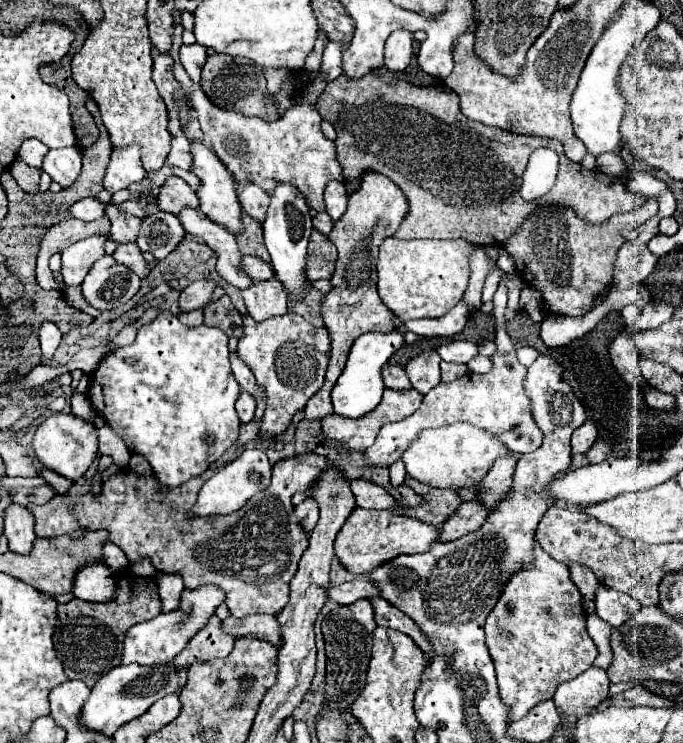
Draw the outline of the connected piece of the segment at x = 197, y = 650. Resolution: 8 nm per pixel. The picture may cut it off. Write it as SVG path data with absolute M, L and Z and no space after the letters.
M211 618L209 624L189 640L183 652L173 658L173 664L177 668L185 668L185 666L191 666L195 660L225 658L231 654L233 642L235 638L221 628L221 620Z

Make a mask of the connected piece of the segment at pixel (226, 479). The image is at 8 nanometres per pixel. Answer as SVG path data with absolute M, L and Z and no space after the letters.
M259 448L245 450L237 460L223 466L213 478L209 478L203 484L203 488L199 492L199 498L197 498L197 502L195 502L195 506L191 508L189 514L197 514L197 516L231 514L231 512L239 510L251 496L265 490L269 486L269 482L271 482L271 464L269 464L267 454L263 454Z

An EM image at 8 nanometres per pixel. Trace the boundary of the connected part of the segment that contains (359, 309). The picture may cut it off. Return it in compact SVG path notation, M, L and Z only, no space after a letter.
M365 172L365 176L361 178L361 186L349 196L349 206L347 206L345 216L335 222L333 232L329 234L329 240L339 250L337 268L331 278L333 290L325 294L323 306L321 306L321 314L323 314L325 326L331 336L331 360L327 366L323 388L305 406L307 420L313 420L313 418L321 420L333 414L331 390L345 368L351 344L365 332L395 330L393 320L391 320L393 312L381 302L377 294L377 270L375 268L377 268L377 252L379 252L381 242L393 236L393 232L397 232L407 212L409 212L409 202L405 200L401 188L393 184L393 180L381 176L379 172Z

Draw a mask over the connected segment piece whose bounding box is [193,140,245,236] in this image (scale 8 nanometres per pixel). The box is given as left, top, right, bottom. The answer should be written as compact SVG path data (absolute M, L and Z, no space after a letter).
M193 140L193 174L199 176L201 180L201 188L197 190L199 196L199 210L209 216L209 220L213 220L215 224L221 224L223 228L227 228L229 232L233 232L235 236L243 232L243 218L241 218L241 204L237 200L237 192L235 192L235 180L233 176L227 172L227 168L223 166L223 162L211 152L209 146L205 146L199 140Z

